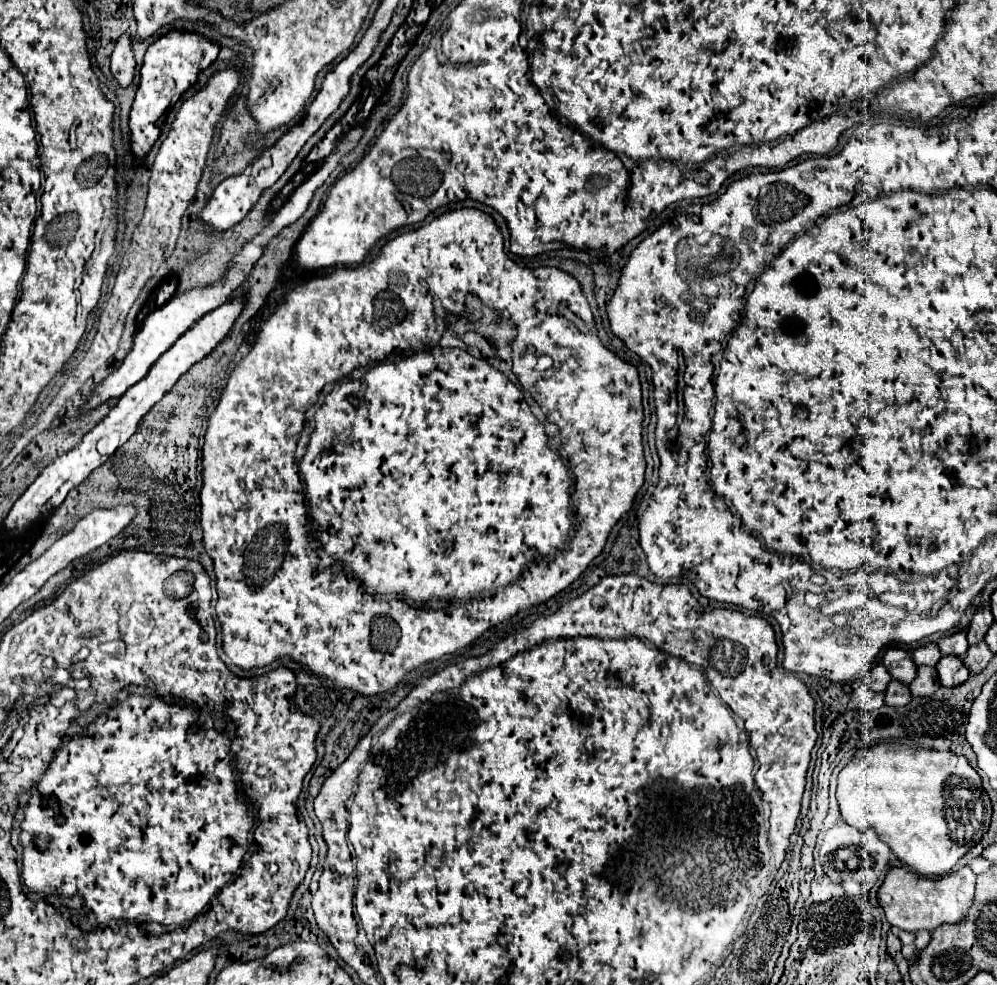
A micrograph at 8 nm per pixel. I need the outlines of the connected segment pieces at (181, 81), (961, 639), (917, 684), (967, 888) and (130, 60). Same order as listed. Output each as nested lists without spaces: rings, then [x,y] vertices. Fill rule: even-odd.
[[[170,30],[152,42],[144,56],[144,66],[140,70],[140,88],[130,110],[130,132],[132,132],[132,152],[138,162],[148,154],[156,138],[160,136],[164,116],[174,106],[174,102],[196,82],[200,70],[208,68],[220,52],[220,46],[198,32]]]
[[[954,632],[952,636],[946,636],[938,642],[938,648],[942,652],[942,656],[958,656],[962,658],[968,650],[968,642],[966,642],[966,632]]]
[[[920,666],[918,676],[912,680],[912,684],[908,688],[910,688],[912,696],[930,696],[930,694],[934,694],[940,688],[936,668]]]
[[[968,866],[942,878],[924,878],[904,868],[892,868],[878,890],[878,904],[892,926],[908,932],[932,932],[942,924],[960,924],[966,918],[970,904],[974,904],[974,888],[976,874]]]
[[[122,34],[116,42],[116,48],[110,56],[110,68],[114,78],[120,82],[120,86],[128,86],[134,78],[134,68],[136,68],[136,60],[134,60],[134,50],[132,50],[132,36],[130,34]]]

